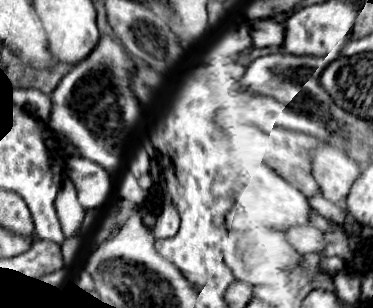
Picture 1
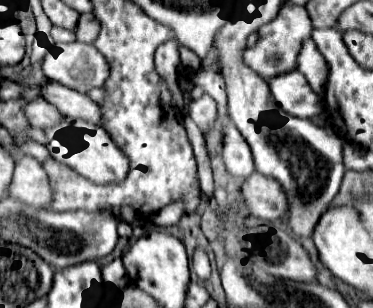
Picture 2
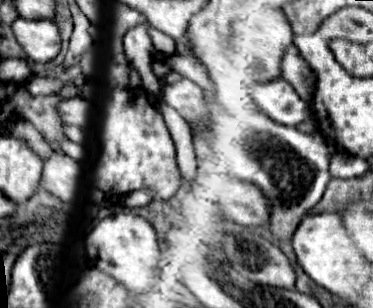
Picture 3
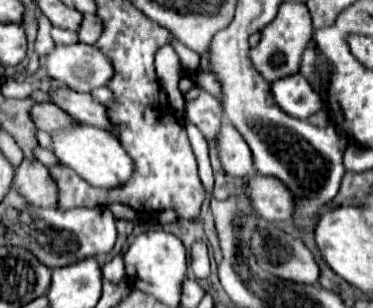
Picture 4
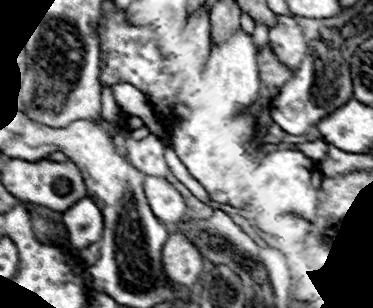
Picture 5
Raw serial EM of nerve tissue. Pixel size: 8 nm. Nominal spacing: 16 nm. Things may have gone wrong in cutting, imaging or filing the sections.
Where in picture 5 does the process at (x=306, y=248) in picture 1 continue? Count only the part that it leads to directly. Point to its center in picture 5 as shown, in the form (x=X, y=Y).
(x=226, y=12)

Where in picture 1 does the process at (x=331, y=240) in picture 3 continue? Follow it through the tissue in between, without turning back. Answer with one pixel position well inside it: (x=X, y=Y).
(x=70, y=15)

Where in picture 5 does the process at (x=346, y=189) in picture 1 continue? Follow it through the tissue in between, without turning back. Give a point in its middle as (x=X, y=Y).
(x=286, y=37)

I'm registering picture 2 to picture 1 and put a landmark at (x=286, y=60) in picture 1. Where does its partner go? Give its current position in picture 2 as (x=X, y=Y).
(x=92, y=255)

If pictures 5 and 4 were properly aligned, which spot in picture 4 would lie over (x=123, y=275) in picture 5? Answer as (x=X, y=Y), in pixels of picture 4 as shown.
(x=318, y=159)

